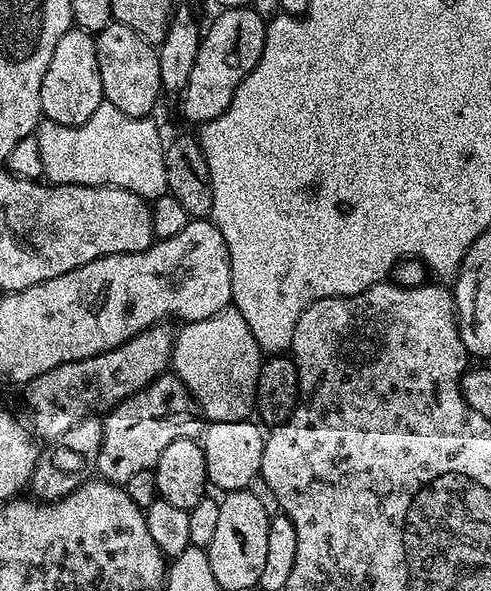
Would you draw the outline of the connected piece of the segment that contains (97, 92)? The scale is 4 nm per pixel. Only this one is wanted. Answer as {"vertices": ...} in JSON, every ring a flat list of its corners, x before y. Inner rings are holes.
{"vertices":[[71,26,64,38,56,42,52,62,48,62,48,70,40,86,40,102,45,119,73,128,88,122,88,118,96,114,96,110,104,102,104,97,96,54,96,39,91,33]]}

